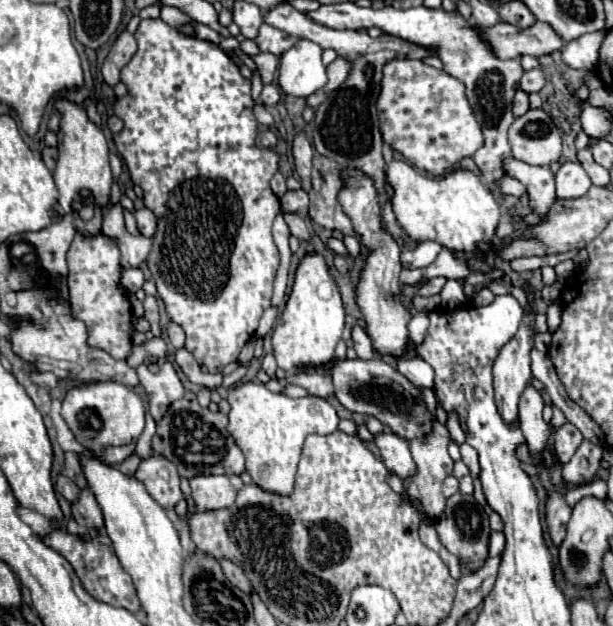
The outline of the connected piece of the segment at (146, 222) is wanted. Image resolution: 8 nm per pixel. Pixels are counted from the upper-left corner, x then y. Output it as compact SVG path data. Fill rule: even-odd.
M139 208L135 212L135 220L137 220L137 226L139 226L139 232L147 238L151 238L157 230L157 216L149 210L149 208Z

